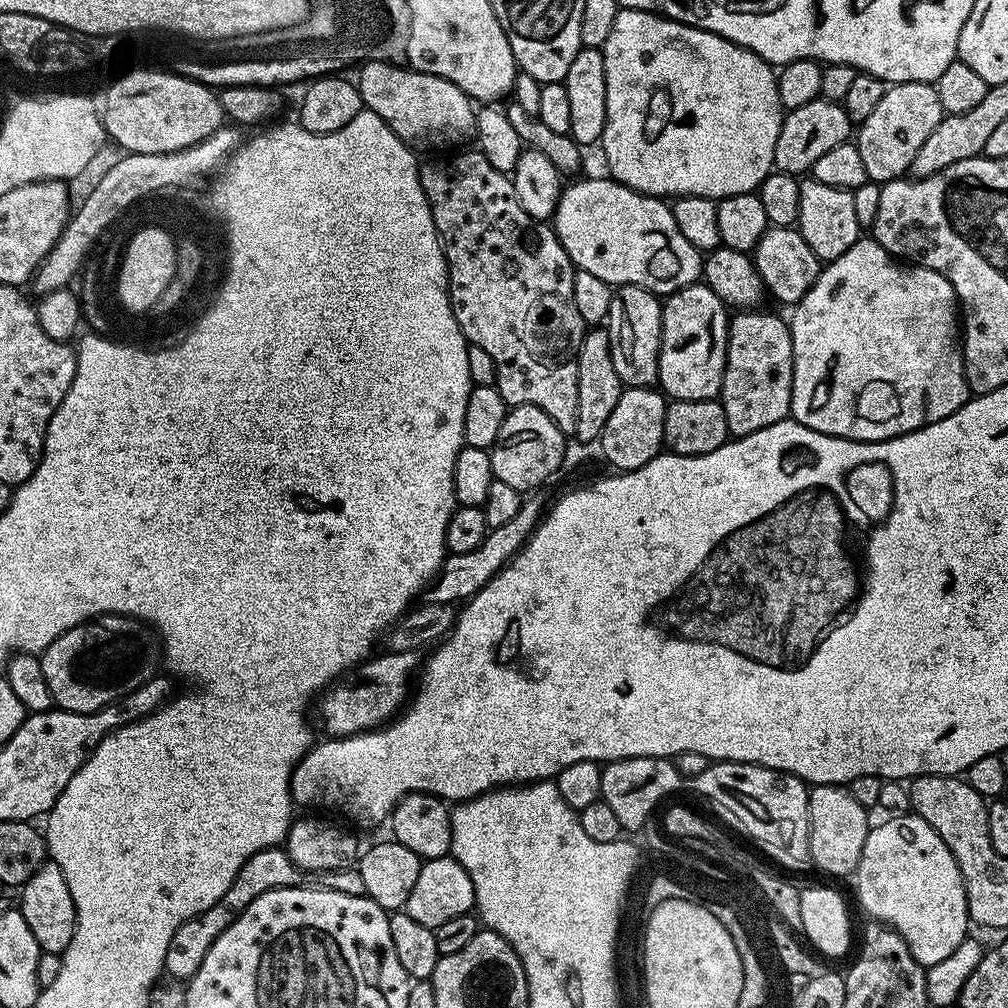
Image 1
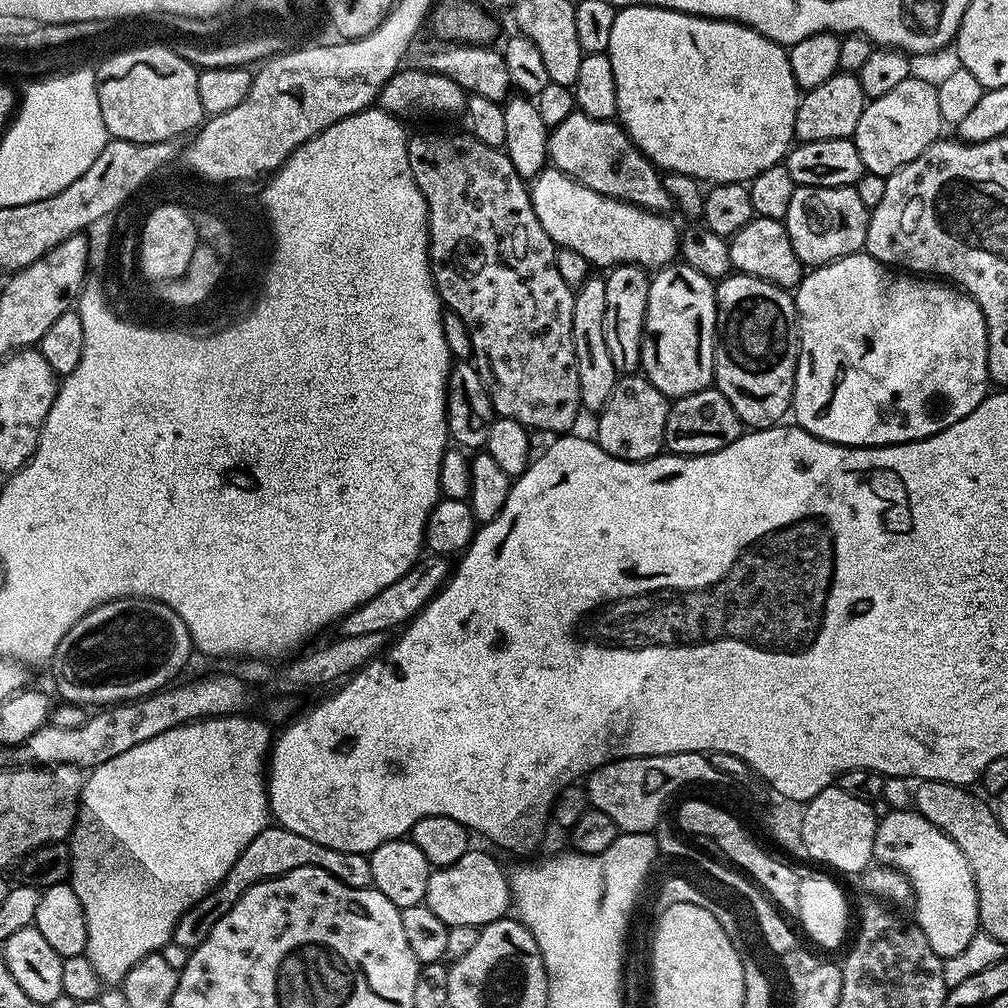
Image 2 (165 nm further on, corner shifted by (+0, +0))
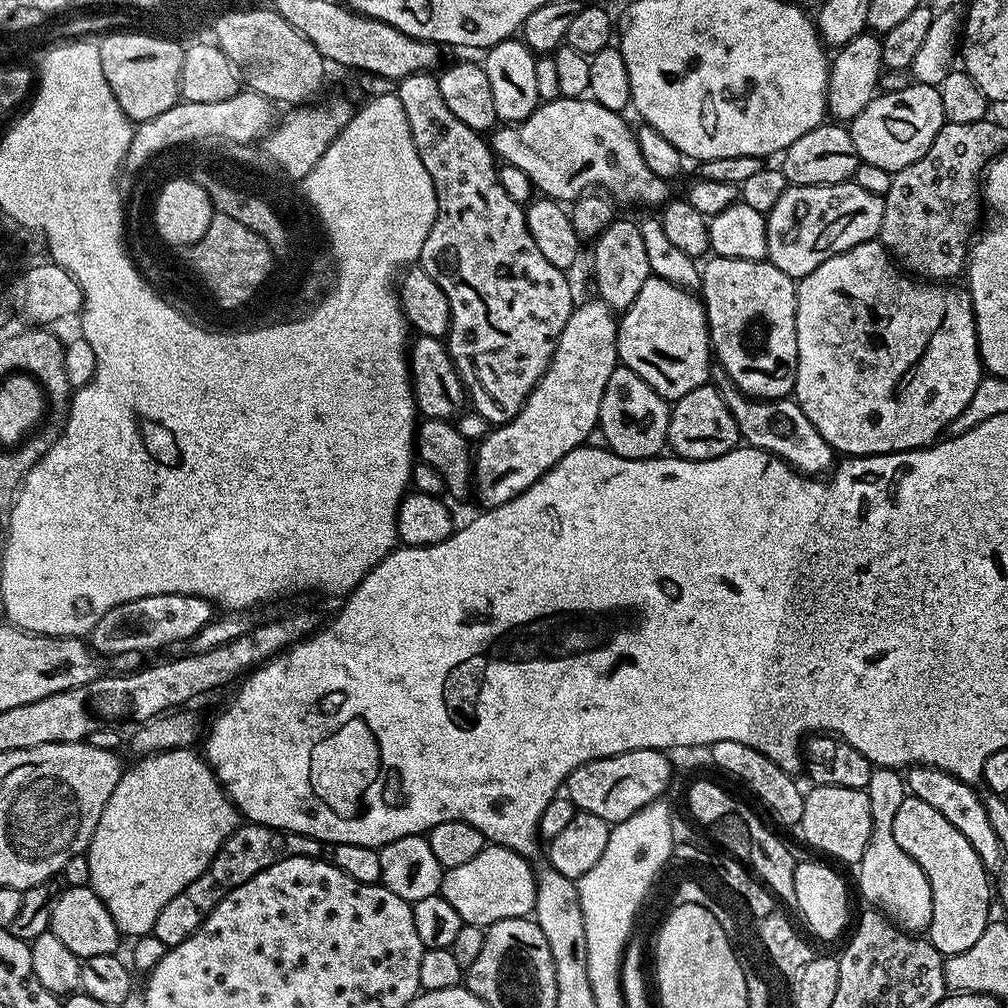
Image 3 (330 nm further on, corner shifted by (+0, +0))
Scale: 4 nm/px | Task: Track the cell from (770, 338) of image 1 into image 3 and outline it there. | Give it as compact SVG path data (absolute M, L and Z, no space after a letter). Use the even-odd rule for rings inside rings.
M713 255L711 259L703 261L705 264L702 264L698 292L702 297L702 303L708 313L708 339L711 351L714 353L715 363L717 360L718 363L716 364L724 370L735 387L752 399L777 400L789 397L795 391L798 370L798 338L796 337L797 281L793 277L782 274L782 270L775 268L767 259L743 260L742 258L726 258L725 256L718 255Z

